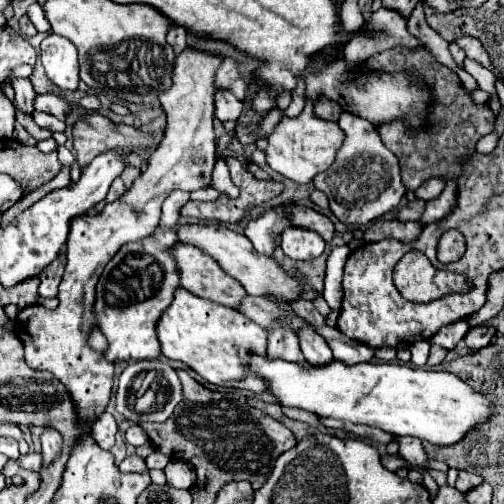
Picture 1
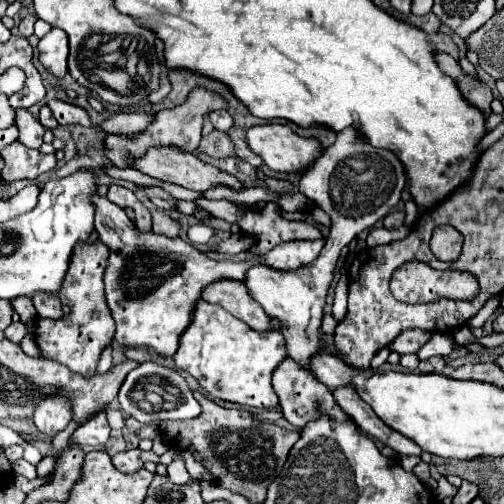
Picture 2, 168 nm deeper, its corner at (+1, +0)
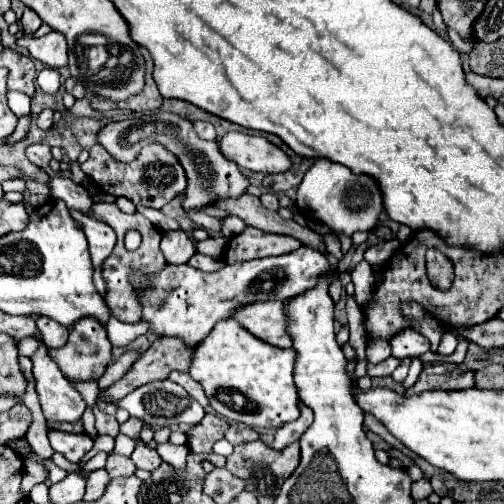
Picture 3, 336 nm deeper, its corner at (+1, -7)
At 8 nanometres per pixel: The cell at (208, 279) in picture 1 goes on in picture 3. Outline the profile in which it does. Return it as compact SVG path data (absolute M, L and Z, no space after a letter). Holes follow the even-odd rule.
M253 302L237 308L231 316L237 320L247 332L255 338L277 346L277 348L291 348L289 334L285 332L285 316L281 302Z

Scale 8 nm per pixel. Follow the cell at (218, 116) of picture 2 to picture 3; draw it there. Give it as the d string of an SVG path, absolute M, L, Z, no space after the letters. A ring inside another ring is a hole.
M195 122L195 132L203 138L203 140L217 140L217 132L215 126L211 122Z

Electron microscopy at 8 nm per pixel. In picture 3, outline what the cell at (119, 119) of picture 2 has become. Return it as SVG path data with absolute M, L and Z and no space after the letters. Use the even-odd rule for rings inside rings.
M157 112L157 114L143 114L141 118L127 118L121 122L109 122L107 126L103 126L97 134L97 142L111 152L111 156L117 162L129 164L133 162L141 148L153 142L165 144L165 148L169 148L173 154L179 156L185 172L187 172L187 198L183 202L183 208L189 210L199 210L201 206L213 204L213 200L217 198L225 198L225 196L241 196L241 192L247 190L249 180L239 172L237 164L227 160L221 150L217 148L217 142L207 142L201 140L193 128L193 124L185 118L181 118L179 114L171 114L171 112Z

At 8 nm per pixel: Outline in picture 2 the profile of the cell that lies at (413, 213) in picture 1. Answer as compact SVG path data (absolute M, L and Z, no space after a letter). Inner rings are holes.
M391 211L385 219L383 219L383 227L387 229L397 229L403 225L403 219L405 219L405 213L403 211Z

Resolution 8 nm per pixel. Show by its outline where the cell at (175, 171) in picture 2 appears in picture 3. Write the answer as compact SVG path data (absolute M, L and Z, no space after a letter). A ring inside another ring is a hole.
M241 194L239 198L223 198L223 200L215 200L213 202L215 208L221 208L229 214L235 214L239 216L245 224L249 226L255 226L259 230L265 230L265 232L273 232L273 234L285 234L285 236L293 236L297 240L301 240L305 246L313 246L321 252L325 252L325 244L323 244L323 238L305 228L305 226L299 226L295 220L283 220L277 212L273 210L267 210L261 200L253 194Z

